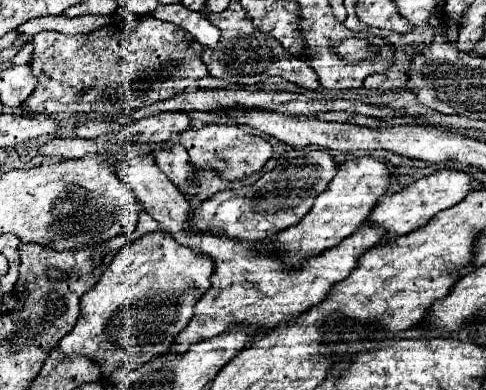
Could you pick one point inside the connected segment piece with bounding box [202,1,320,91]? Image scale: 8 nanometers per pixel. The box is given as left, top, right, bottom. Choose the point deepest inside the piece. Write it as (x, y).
(246, 55)

